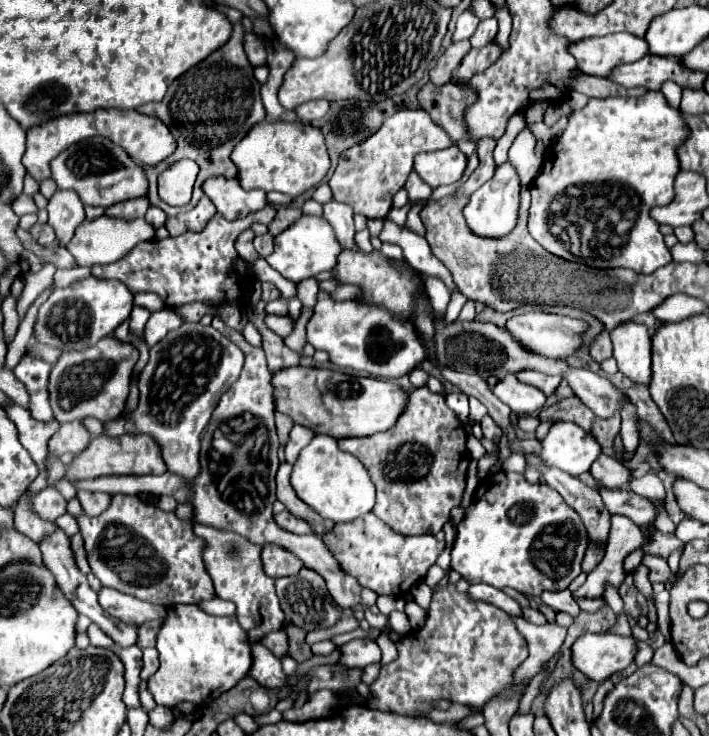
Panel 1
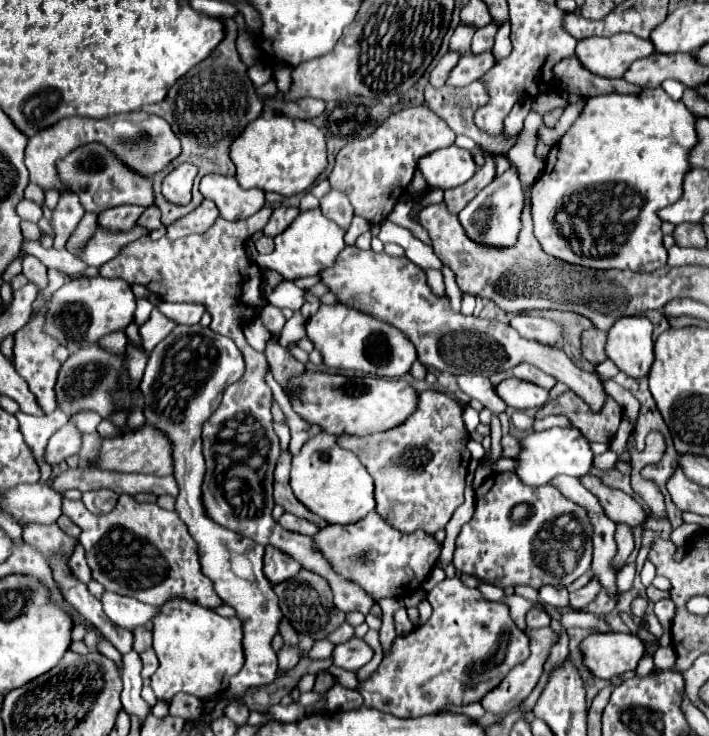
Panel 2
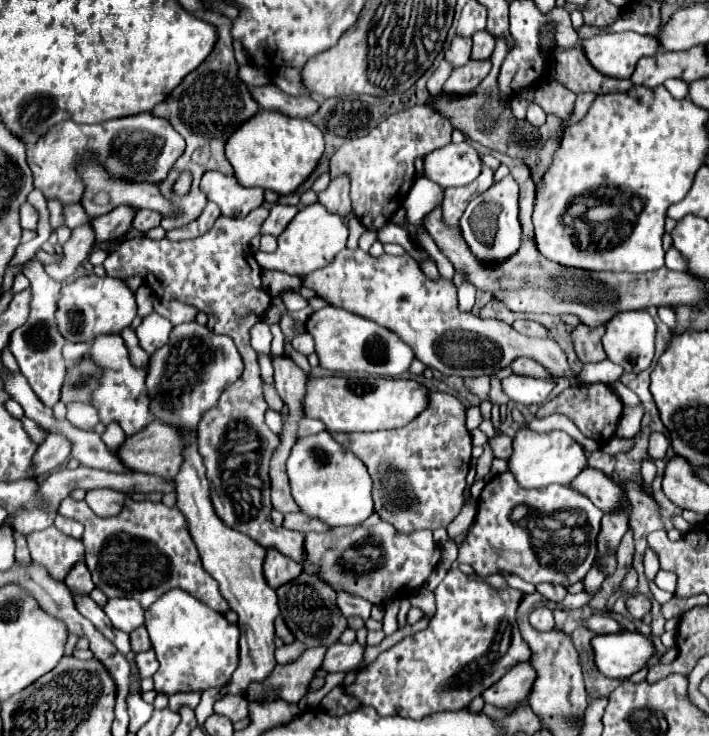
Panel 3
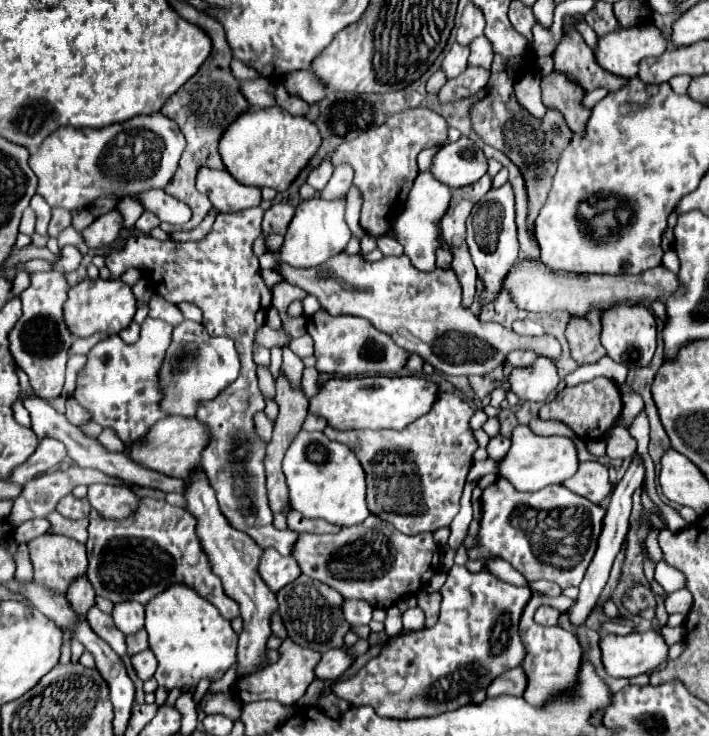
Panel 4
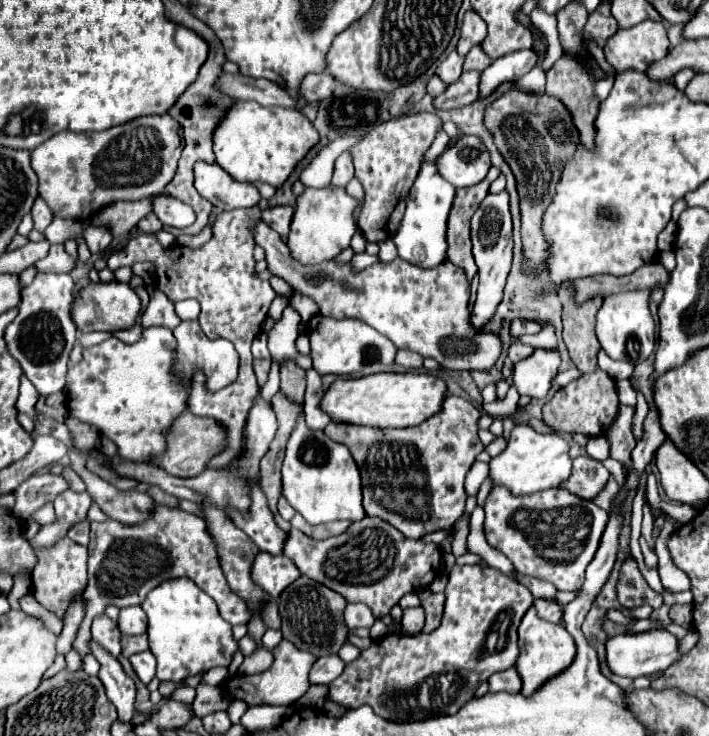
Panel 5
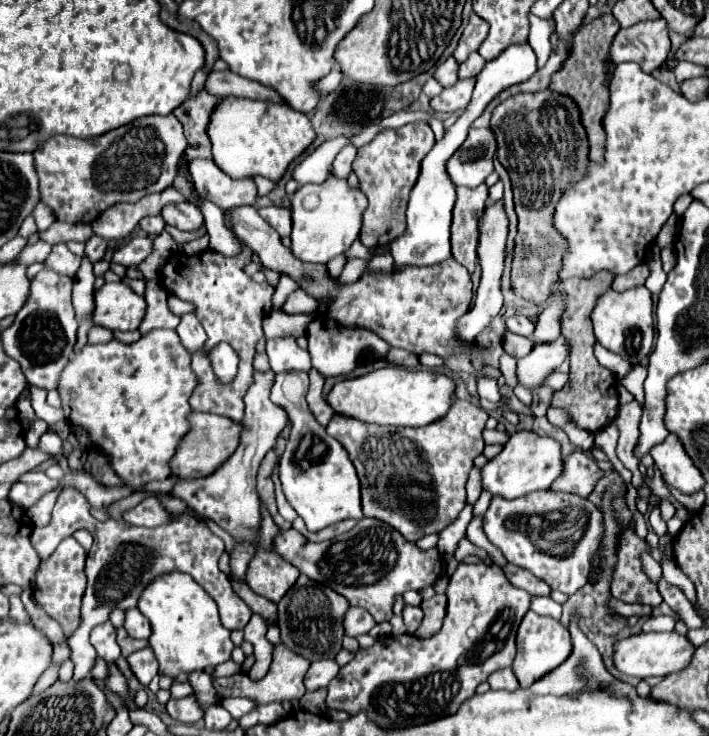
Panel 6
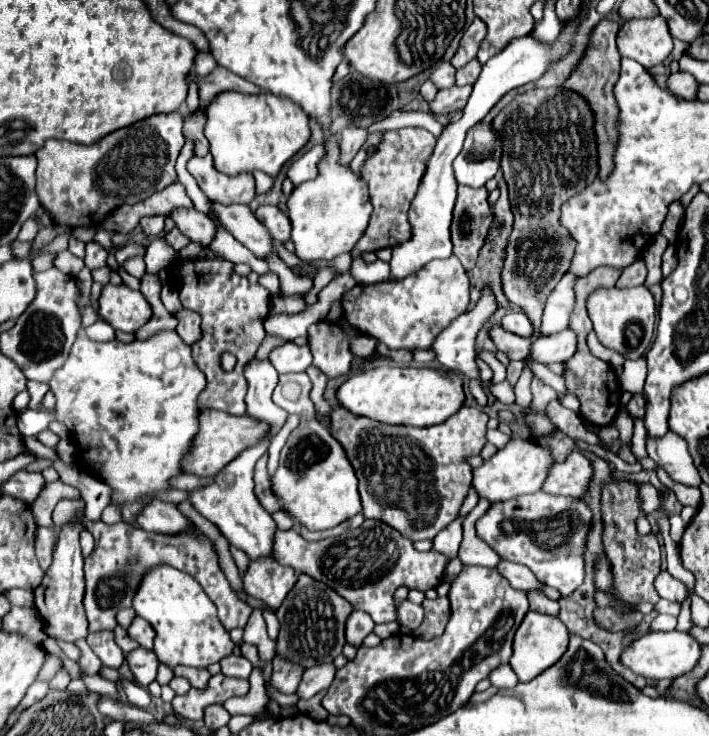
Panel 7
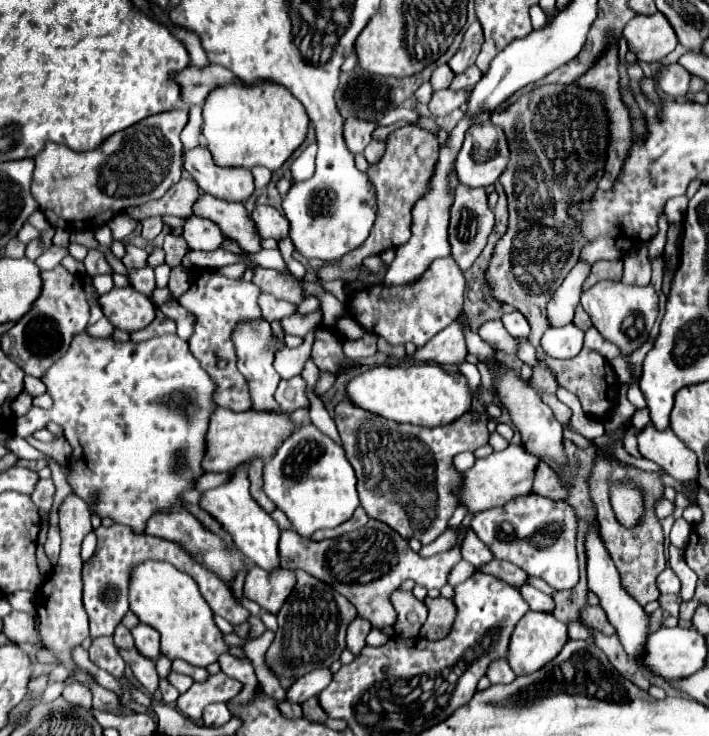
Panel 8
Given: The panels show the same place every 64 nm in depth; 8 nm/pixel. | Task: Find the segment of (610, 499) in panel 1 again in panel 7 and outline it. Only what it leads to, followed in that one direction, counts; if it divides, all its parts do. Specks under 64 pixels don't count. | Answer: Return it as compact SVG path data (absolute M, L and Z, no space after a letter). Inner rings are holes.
M574 450L562 464L552 468L552 476L548 476L542 490L548 494L582 498L588 492L592 476L592 462L580 450Z

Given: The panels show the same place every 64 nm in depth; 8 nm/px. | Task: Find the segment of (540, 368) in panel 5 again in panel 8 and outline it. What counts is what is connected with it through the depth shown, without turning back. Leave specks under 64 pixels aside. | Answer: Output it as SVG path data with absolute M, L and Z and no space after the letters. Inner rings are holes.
M574 324L564 328L548 328L540 340L544 354L552 358L570 358L576 356L582 348L584 332L578 330Z

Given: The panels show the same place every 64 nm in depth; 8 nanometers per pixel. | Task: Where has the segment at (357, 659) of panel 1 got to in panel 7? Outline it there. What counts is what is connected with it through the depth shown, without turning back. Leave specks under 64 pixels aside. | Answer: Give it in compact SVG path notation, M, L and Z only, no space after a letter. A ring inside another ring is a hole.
M332 662L316 664L316 666L308 668L302 676L302 682L300 682L300 688L298 688L296 696L298 698L312 698L314 694L318 694L322 690L328 690L328 686L334 680L334 674L336 674L336 666Z

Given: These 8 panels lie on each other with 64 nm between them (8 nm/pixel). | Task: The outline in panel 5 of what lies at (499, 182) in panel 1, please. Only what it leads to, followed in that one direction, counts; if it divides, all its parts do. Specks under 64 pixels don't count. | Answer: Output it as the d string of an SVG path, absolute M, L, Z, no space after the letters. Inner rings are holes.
M506 190L500 194L488 194L480 206L476 208L472 220L470 220L470 230L472 230L472 254L478 266L478 276L480 276L480 286L478 286L478 296L474 302L472 310L472 324L476 328L482 328L488 318L494 314L496 306L502 300L502 290L512 266L512 214L510 214L510 196Z

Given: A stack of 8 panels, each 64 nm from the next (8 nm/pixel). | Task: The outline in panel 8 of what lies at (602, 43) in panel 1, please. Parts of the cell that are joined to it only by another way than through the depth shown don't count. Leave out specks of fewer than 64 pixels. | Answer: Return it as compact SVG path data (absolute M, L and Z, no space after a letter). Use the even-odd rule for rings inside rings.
M662 12L652 16L634 16L624 26L622 36L628 42L628 50L640 62L660 62L678 44L676 34Z

